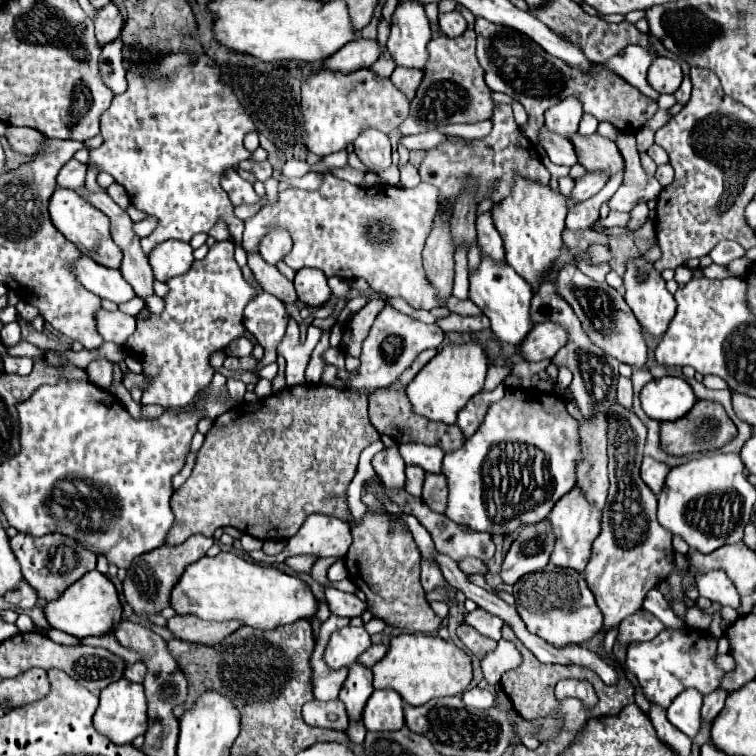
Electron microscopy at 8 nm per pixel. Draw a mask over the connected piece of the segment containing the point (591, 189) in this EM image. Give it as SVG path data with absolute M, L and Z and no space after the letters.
M598 172L584 174L582 178L576 180L576 186L574 186L574 190L572 190L570 202L572 202L572 204L580 204L580 202L592 198L594 194L598 194L598 192L604 188L606 182L608 182L608 176L606 176L606 174L598 174Z

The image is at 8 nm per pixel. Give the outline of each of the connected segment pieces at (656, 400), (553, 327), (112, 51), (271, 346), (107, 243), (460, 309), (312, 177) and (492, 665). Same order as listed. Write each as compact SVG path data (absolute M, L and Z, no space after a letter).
M676 376L650 380L640 392L644 412L658 422L670 422L686 416L696 400L692 386Z
M544 322L532 328L532 332L520 344L520 350L524 352L524 358L528 362L540 362L552 358L562 346L566 346L566 340L568 340L566 328L554 322Z
M114 40L112 44L106 44L102 48L98 66L100 66L100 76L102 82L114 92L114 94L122 94L128 88L126 82L126 68L124 68L124 50L122 50L122 42Z
M258 286L254 288L258 294L244 310L244 326L256 336L258 344L264 348L264 358L257 363L254 370L257 373L270 362L276 362L276 348L282 342L290 314L278 298Z
M56 188L50 198L50 218L52 218L52 224L66 236L66 240L76 244L86 256L90 256L92 260L96 260L106 268L120 268L122 252L110 238L108 218L102 216L100 210L92 208L80 194L76 194L74 190Z
M450 296L450 300L446 302L448 310L450 312L456 312L456 314L462 314L462 316L474 316L474 314L482 314L482 310L472 304L472 300L458 300L454 296Z
M309 172L305 176L301 178L293 178L293 179L287 179L285 178L284 181L281 181L280 187L283 187L283 185L289 185L291 187L297 187L300 189L313 191L316 190L322 183L322 176L320 173L317 172Z
M500 640L496 650L486 654L482 660L482 672L484 672L484 680L492 686L498 684L498 680L502 678L504 672L518 668L522 656L516 650L516 646L508 640Z

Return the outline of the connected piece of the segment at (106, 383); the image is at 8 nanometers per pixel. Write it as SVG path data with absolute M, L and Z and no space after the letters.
M100 358L100 360L94 360L92 364L88 364L86 368L88 372L88 380L98 386L98 388L104 388L108 390L110 388L110 382L112 382L112 362Z

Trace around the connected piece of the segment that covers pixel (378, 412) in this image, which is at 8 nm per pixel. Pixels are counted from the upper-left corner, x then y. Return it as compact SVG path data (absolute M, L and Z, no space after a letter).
M424 350L414 364L390 386L390 388L382 388L376 394L372 394L370 400L370 422L372 426L380 432L380 434L388 434L392 436L396 442L418 442L418 444L428 444L428 446L440 446L444 452L452 452L456 448L460 448L464 444L464 436L460 432L460 428L456 424L442 424L442 422L432 422L432 420L424 420L424 416L418 416L412 412L412 404L404 392L404 388L414 380L414 376L424 368L424 364L436 354L438 350Z

